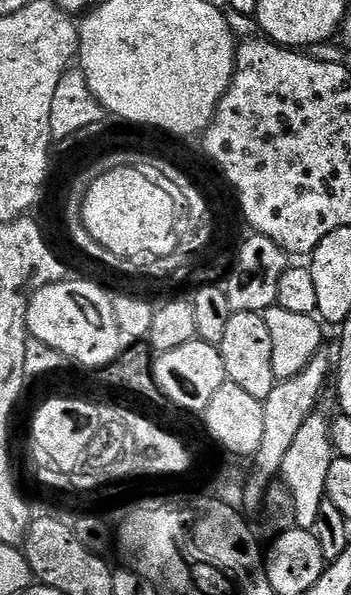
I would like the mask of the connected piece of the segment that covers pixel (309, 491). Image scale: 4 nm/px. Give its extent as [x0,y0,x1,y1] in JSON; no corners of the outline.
[279,409,334,532]

